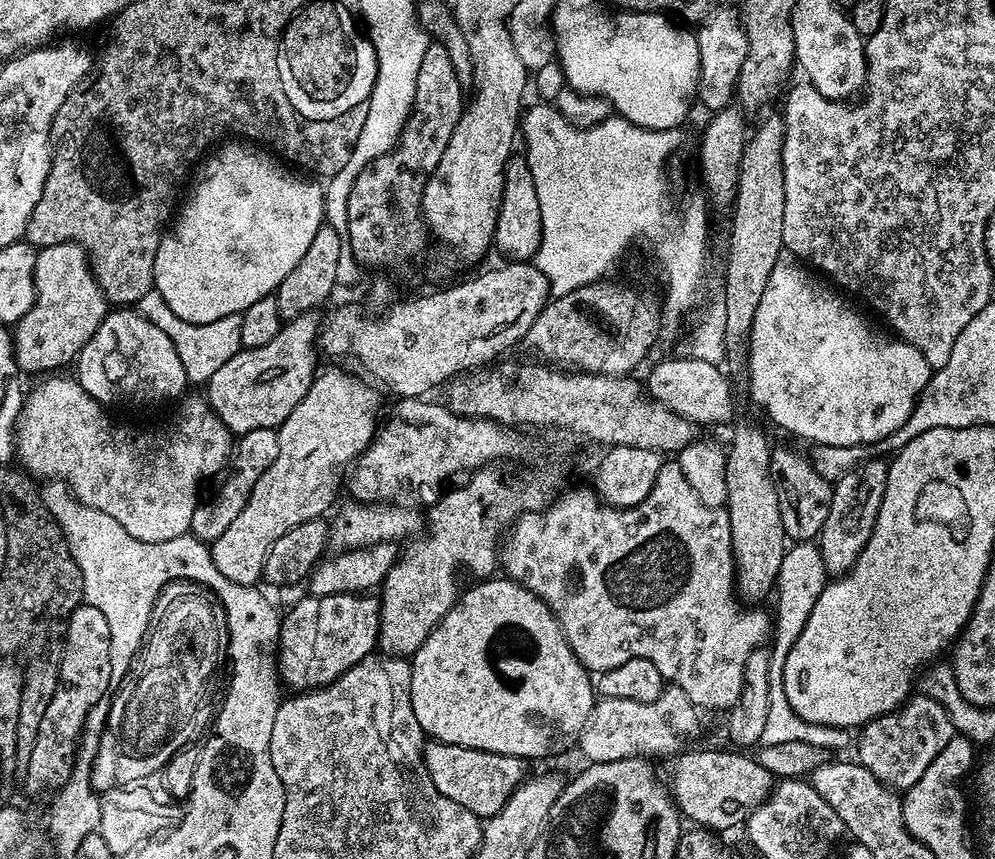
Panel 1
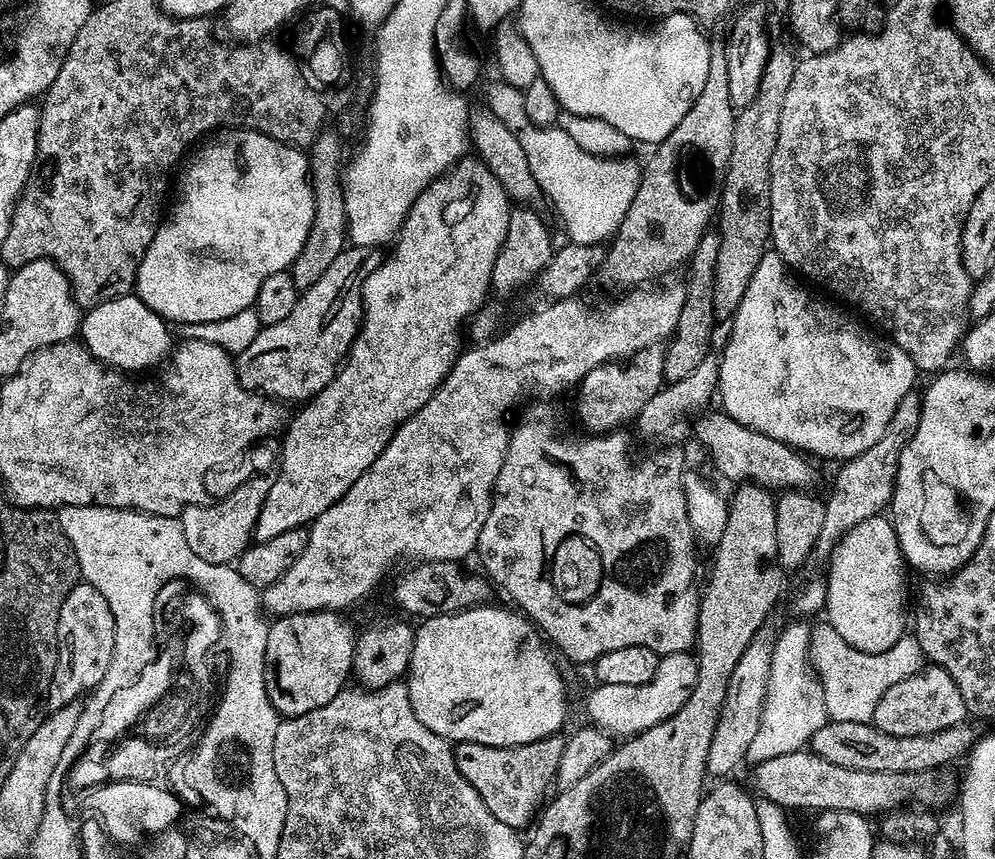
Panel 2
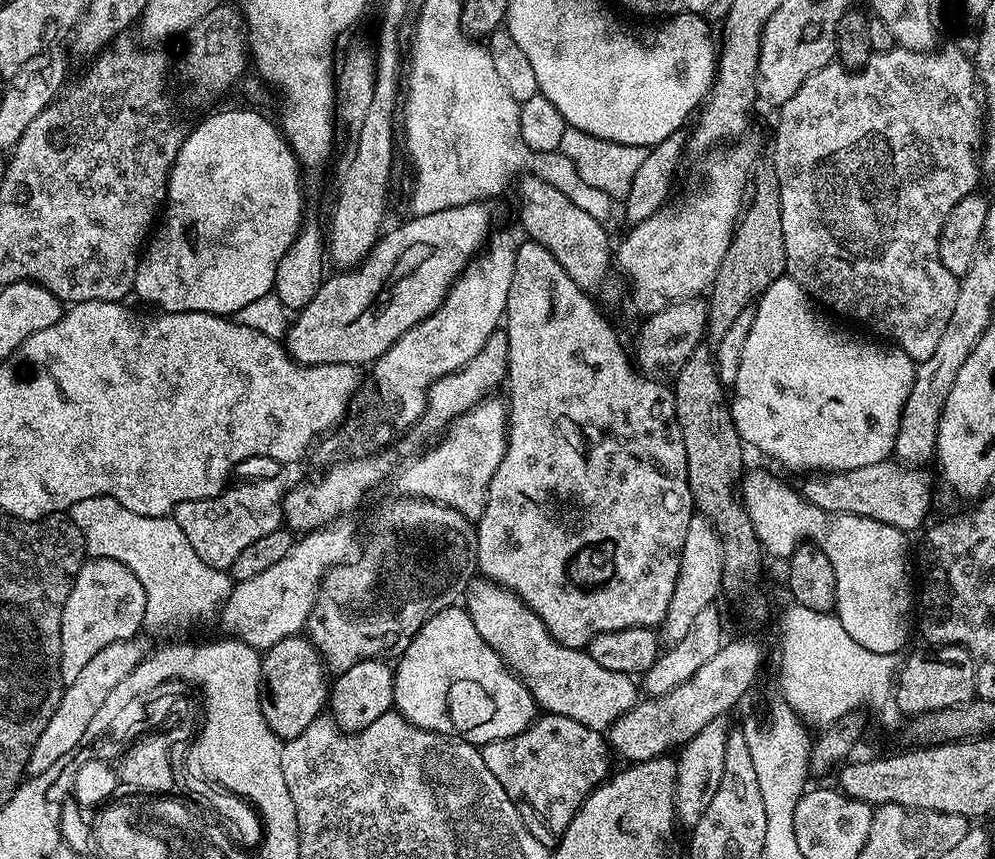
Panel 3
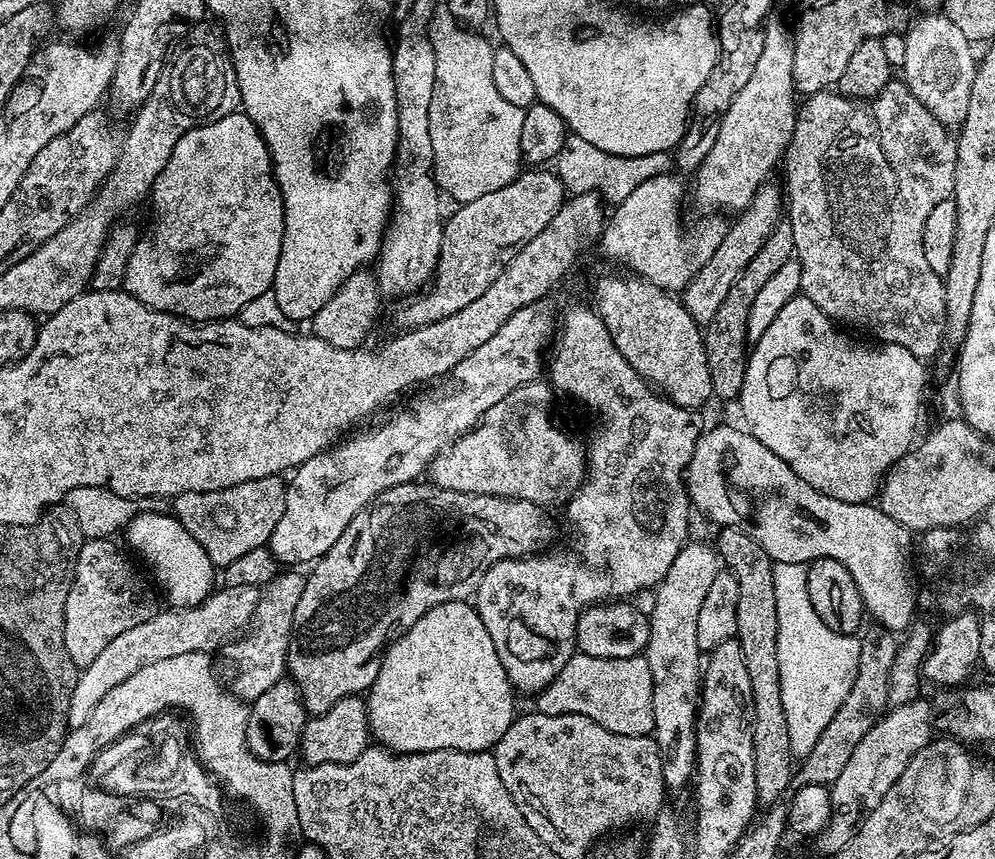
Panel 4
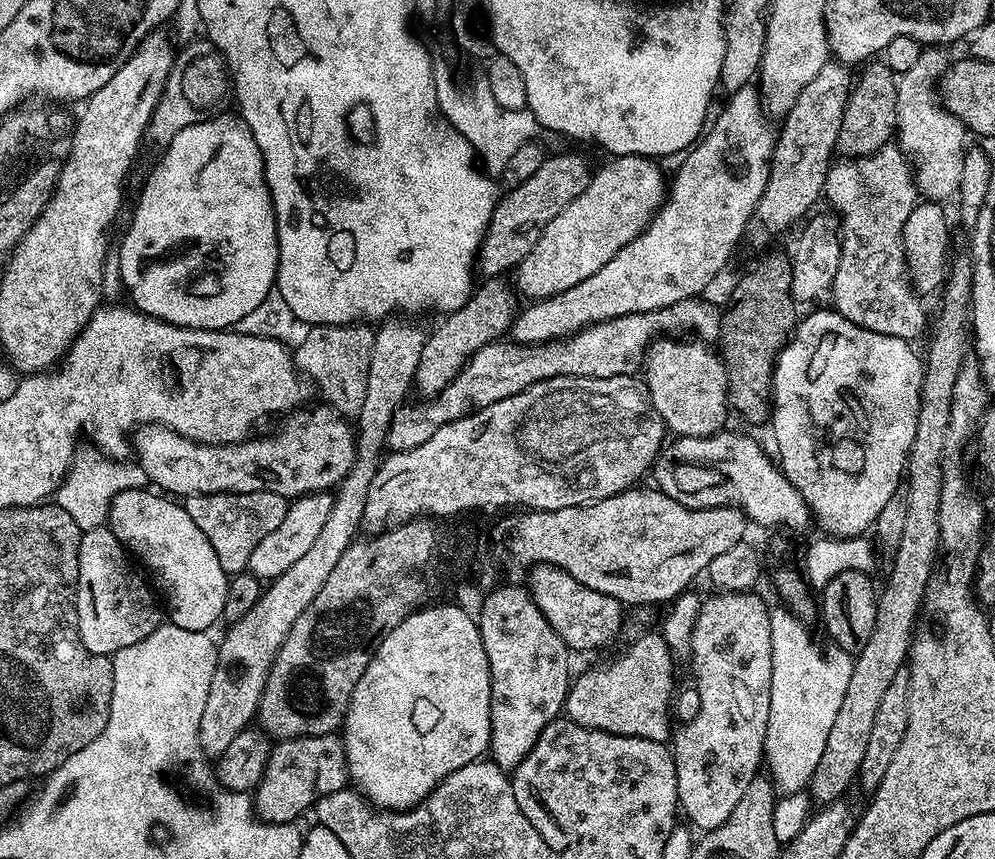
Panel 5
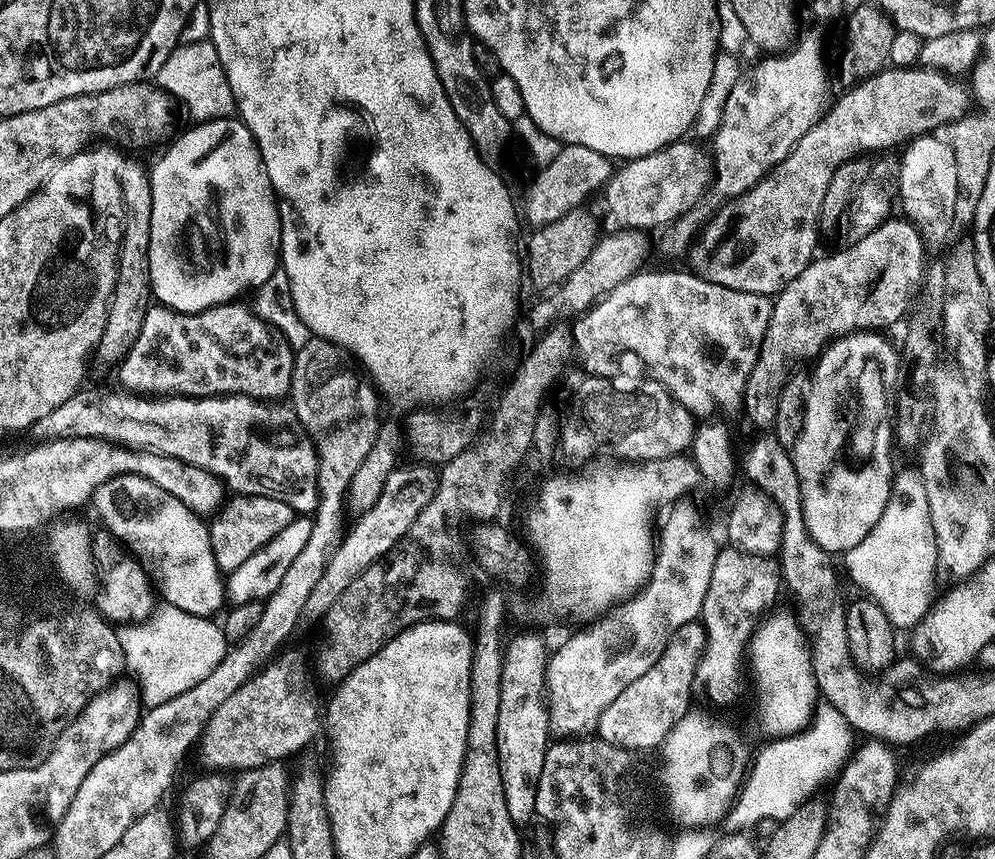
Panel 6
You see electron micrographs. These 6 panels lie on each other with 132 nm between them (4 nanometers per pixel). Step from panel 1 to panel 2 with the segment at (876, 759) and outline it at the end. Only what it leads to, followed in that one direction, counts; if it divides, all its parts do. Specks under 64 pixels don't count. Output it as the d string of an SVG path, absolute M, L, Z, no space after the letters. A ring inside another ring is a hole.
M929 663L910 674L910 678L894 682L894 686L878 698L870 723L878 730L895 736L929 736L938 730L946 730L946 726L965 723L968 719L966 702L962 702L962 694L958 686L954 686L954 678L950 678L950 674L937 664Z

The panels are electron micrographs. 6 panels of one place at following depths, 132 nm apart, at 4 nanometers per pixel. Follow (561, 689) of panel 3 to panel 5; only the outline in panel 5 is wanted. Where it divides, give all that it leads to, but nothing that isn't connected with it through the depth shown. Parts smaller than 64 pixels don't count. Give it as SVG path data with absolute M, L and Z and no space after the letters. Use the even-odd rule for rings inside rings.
M659 631L642 633L621 656L614 657L609 664L586 669L577 680L575 677L569 683L568 696L564 700L567 719L619 736L667 741L668 707L672 704L672 663L672 652Z

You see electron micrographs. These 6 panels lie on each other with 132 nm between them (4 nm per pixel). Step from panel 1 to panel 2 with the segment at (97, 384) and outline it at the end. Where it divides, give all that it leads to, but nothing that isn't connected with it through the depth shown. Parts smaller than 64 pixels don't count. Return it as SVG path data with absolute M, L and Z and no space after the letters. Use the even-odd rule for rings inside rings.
M129 294L110 298L110 302L102 302L102 306L87 309L78 334L95 360L101 360L105 366L118 368L125 374L144 374L156 370L156 367L159 369L169 359L174 339L168 333L168 327L169 321L163 320L152 305L135 294Z

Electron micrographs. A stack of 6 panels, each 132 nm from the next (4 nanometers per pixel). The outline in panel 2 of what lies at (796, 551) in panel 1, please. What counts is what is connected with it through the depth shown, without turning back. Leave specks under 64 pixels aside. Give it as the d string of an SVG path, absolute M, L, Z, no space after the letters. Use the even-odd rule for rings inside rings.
M804 620L789 622L780 628L778 640L774 644L774 658L770 658L770 676L762 706L762 720L758 722L758 734L754 734L754 742L750 742L747 755L753 765L778 758L784 753L801 751L811 741L815 731L829 721L825 694L809 660L811 625Z

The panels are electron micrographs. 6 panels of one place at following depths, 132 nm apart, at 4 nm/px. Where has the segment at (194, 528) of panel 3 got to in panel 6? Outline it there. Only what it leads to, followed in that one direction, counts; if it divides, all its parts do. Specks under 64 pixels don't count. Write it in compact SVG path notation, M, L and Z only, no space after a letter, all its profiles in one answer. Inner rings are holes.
M265 494L263 496L236 496L229 499L220 511L211 517L207 525L212 553L221 573L227 574L238 570L238 566L242 566L242 562L246 562L250 554L262 550L262 546L266 546L270 538L274 538L274 534L286 530L286 526L290 526L293 519L292 508L286 506L286 502L282 502L277 496Z

